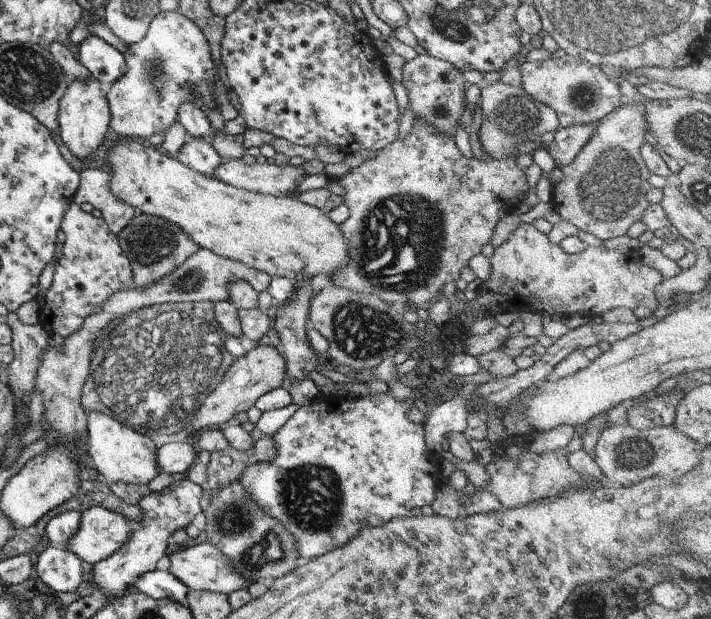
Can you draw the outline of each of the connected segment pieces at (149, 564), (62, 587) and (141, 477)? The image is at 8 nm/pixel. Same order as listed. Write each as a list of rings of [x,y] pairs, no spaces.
[[[183,475],[159,492],[150,492],[147,496],[143,496],[138,502],[141,521],[136,525],[133,524],[127,540],[111,556],[92,564],[90,580],[95,584],[95,589],[101,590],[101,594],[111,600],[119,598],[129,586],[134,586],[135,580],[141,574],[153,572],[157,566],[157,560],[165,554],[167,540],[171,534],[179,528],[185,529],[185,526],[193,520],[193,516],[201,511],[203,499],[202,487]]]
[[[48,545],[40,552],[36,573],[53,592],[73,592],[83,580],[81,560],[59,545]]]
[[[101,412],[86,414],[86,450],[91,457],[93,467],[108,483],[124,482],[136,485],[146,485],[160,473],[157,470],[155,449],[157,442],[151,437],[139,434],[117,422],[117,419],[105,416]]]

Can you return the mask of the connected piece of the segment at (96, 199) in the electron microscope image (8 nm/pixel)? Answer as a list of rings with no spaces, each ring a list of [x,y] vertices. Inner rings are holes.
[[[89,168],[79,173],[79,184],[73,193],[75,204],[91,204],[94,213],[100,216],[113,234],[122,231],[133,218],[133,208],[123,204],[109,190],[111,172],[103,168]]]

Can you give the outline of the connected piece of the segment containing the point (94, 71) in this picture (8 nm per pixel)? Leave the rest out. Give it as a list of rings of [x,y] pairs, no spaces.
[[[91,33],[77,45],[78,61],[95,80],[113,84],[127,70],[123,55],[111,44],[103,42],[99,36]]]

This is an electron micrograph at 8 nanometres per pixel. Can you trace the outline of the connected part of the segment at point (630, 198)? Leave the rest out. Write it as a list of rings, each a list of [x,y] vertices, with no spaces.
[[[645,103],[632,104],[615,108],[597,121],[593,134],[581,146],[579,154],[569,165],[561,169],[563,178],[552,186],[549,204],[557,212],[560,220],[570,222],[578,230],[593,234],[601,240],[621,236],[633,222],[641,220],[643,211],[647,208],[645,192],[651,188],[647,181],[649,172],[640,157],[640,148],[644,142],[643,134],[647,131],[647,122],[643,114]]]

